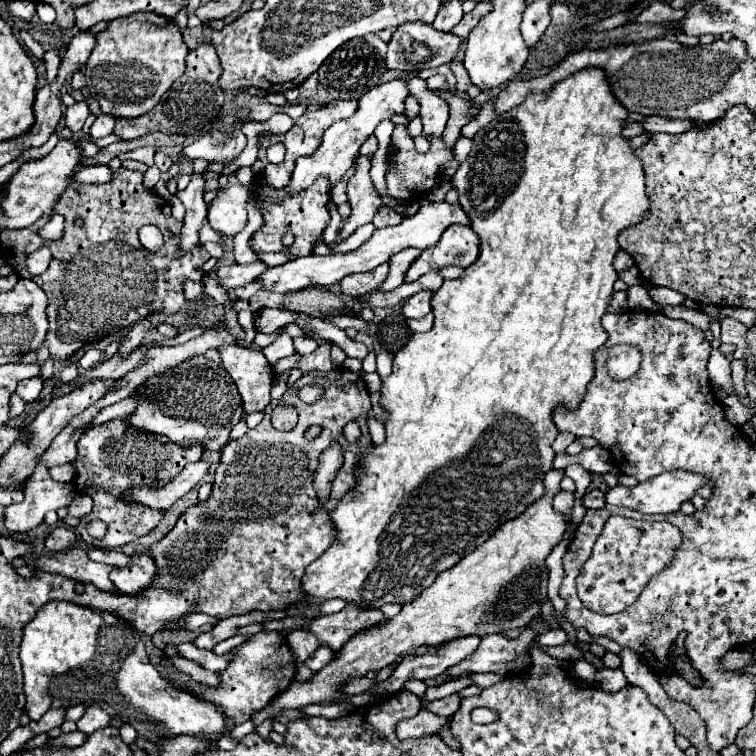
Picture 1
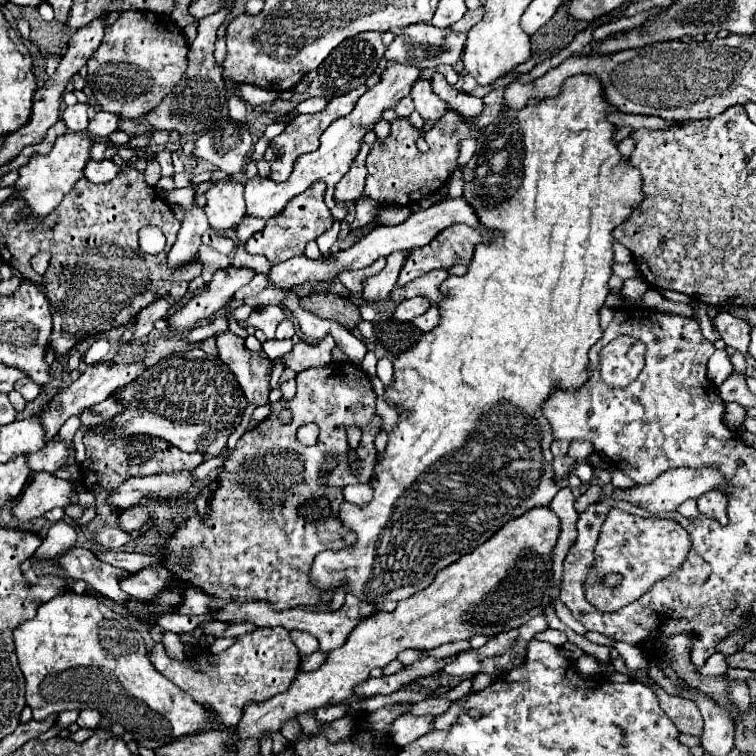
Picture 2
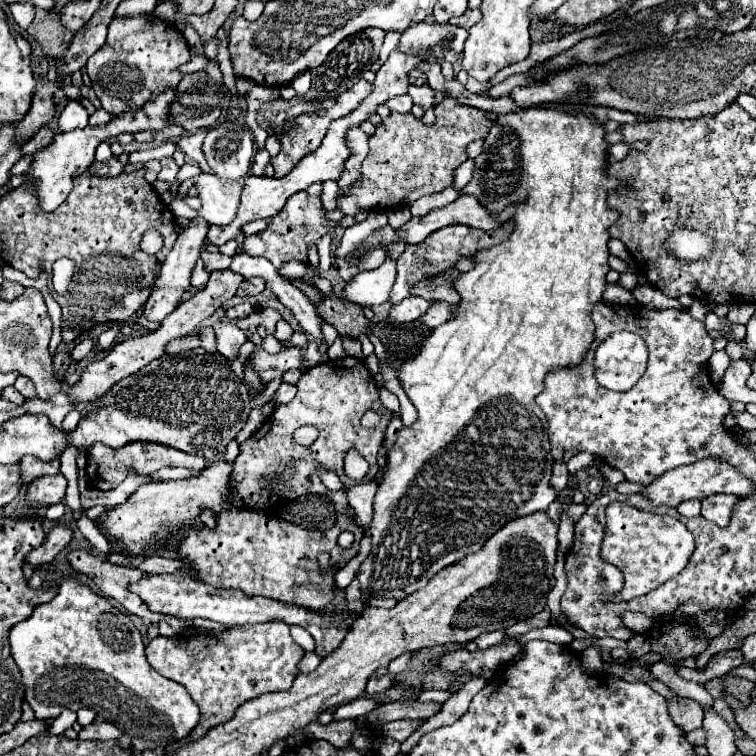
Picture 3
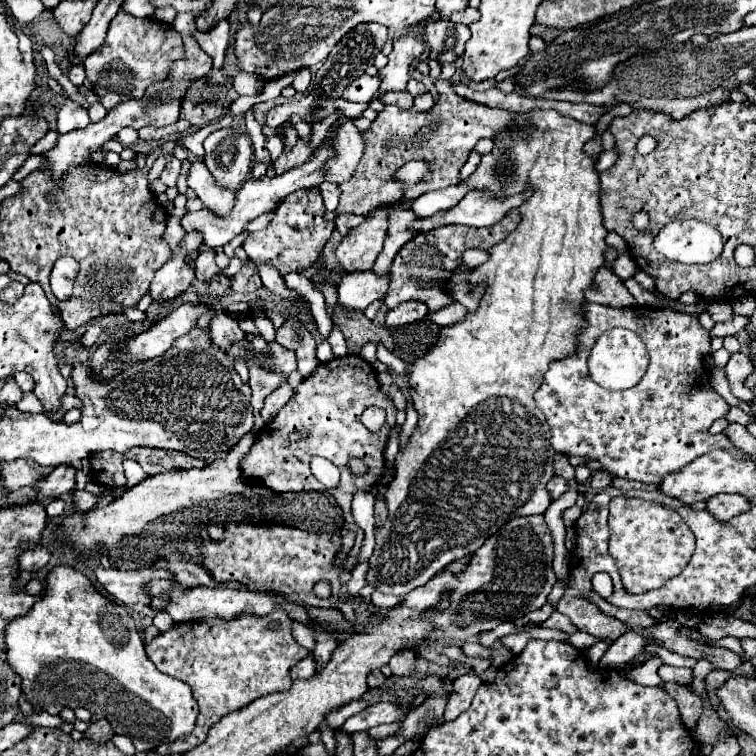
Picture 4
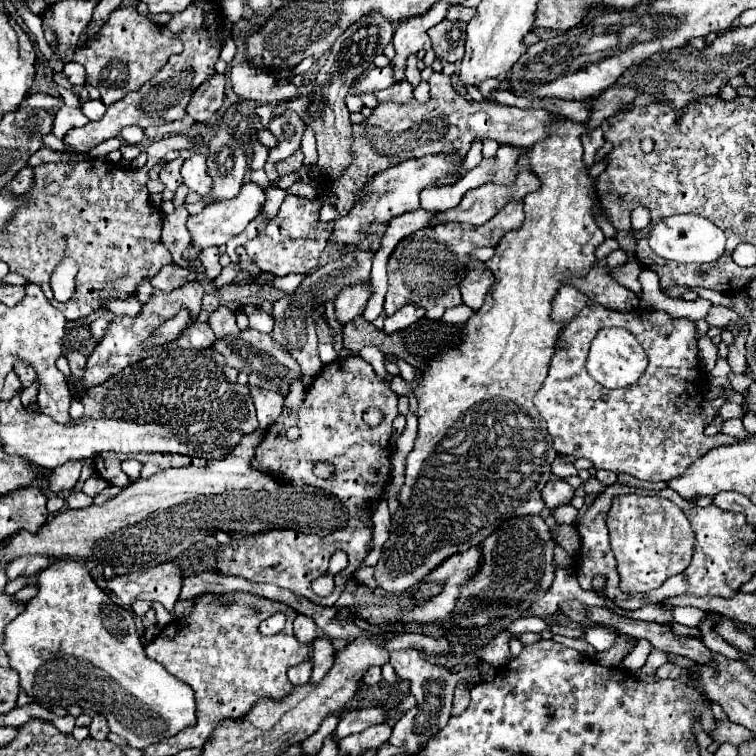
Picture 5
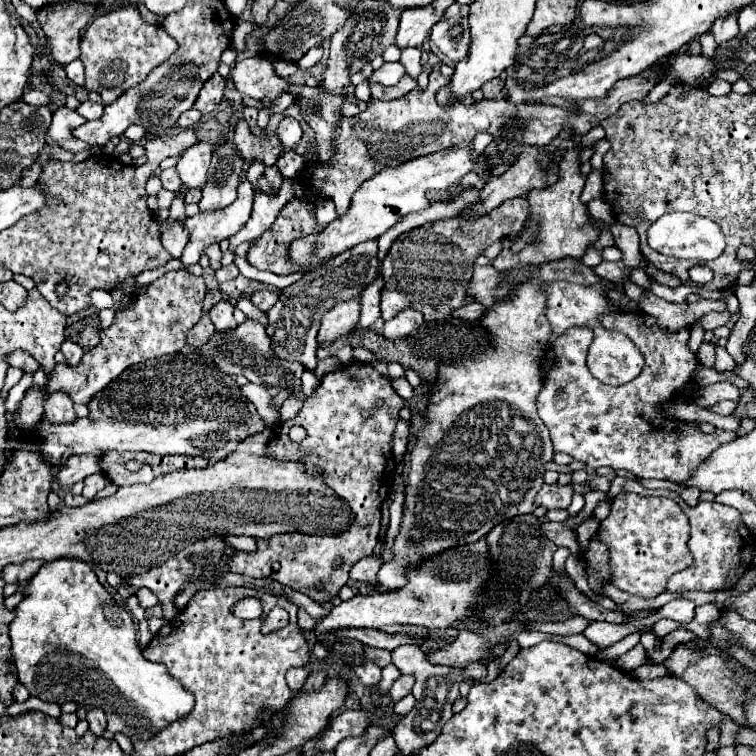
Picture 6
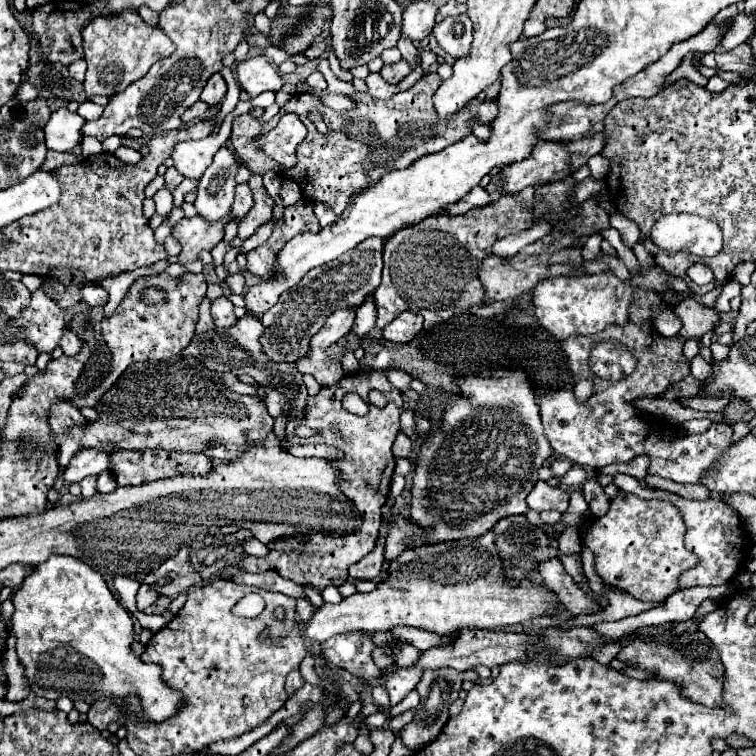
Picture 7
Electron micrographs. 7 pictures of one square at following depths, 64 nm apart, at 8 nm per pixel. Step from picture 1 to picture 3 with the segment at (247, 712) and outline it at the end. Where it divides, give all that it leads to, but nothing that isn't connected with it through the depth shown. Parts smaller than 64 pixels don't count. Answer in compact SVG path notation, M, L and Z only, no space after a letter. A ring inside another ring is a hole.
M280 620L256 626L236 626L216 638L210 634L196 634L194 630L182 634L178 640L168 640L164 636L154 638L146 648L150 666L162 676L182 684L202 712L198 728L192 730L188 738L170 744L166 750L174 752L178 746L188 744L190 740L202 738L204 732L208 732L212 726L228 722L236 708L246 700L268 692L290 690L302 656L304 650L292 640L290 626Z

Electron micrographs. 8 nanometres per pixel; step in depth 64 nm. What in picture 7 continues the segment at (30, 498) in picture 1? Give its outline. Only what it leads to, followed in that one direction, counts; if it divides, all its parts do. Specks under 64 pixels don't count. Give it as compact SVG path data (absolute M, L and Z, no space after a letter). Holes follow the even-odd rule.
M108 444L106 448L90 448L90 450L80 450L76 456L70 460L70 464L64 468L64 480L74 484L84 480L90 474L100 474L108 470L110 466L110 450L114 446Z

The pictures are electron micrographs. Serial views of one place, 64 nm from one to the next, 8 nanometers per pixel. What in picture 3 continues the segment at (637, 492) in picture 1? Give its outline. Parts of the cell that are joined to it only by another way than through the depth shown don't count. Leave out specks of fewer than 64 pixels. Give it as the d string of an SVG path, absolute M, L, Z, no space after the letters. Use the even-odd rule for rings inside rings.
M706 458L700 460L696 464L688 464L688 466L680 466L674 470L664 472L664 476L656 478L652 484L648 484L640 494L648 500L654 502L654 506L672 506L676 508L680 502L684 500L702 500L710 494L718 494L718 492L726 492L726 494L734 494L734 496L748 496L754 490L752 482L748 478L744 478L740 472L736 472L730 464L720 462L716 458Z

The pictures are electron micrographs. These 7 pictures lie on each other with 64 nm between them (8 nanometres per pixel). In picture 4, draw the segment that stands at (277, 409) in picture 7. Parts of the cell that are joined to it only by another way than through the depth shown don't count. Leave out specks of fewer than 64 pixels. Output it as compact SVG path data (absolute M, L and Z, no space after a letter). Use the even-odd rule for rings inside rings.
M256 336L252 342L238 342L226 354L248 360L250 388L254 402L258 404L264 404L264 398L282 382L286 382L286 376L292 370L296 370L296 354L278 342L266 344L262 336Z

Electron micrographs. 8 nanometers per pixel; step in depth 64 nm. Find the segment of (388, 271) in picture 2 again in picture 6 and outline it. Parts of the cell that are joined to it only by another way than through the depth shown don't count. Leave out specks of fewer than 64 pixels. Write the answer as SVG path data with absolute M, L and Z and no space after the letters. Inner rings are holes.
M360 296L356 300L340 300L328 314L324 314L318 342L324 344L326 340L332 342L342 334L350 334L352 328L358 324L360 316Z

